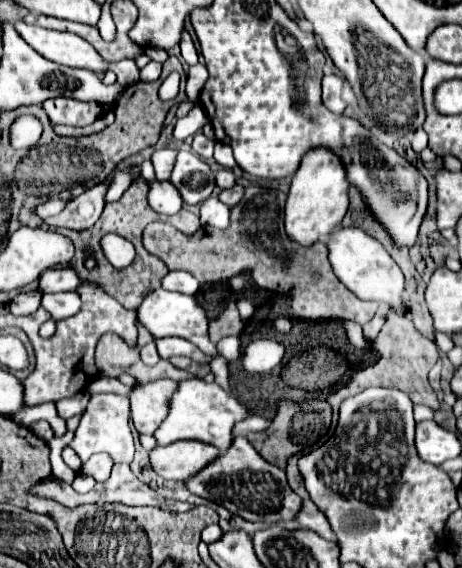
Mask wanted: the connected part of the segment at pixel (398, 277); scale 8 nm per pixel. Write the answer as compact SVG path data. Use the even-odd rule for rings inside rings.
M339 228L331 234L331 240L327 242L329 248L329 262L335 272L335 276L361 300L375 300L375 302L387 302L395 308L403 306L403 294L405 294L405 278L391 254L379 244L373 236L363 232L361 228Z

